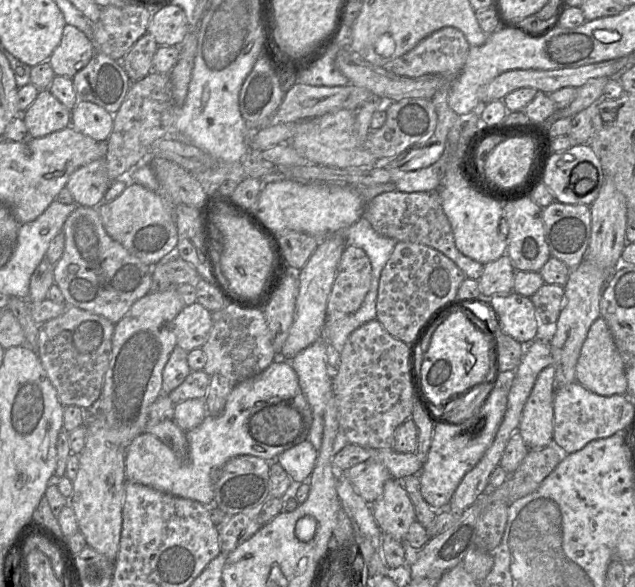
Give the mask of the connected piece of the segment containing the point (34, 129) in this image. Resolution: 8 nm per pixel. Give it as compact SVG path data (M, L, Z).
M48 90L38 92L33 103L21 114L28 137L41 138L70 125L70 110Z

